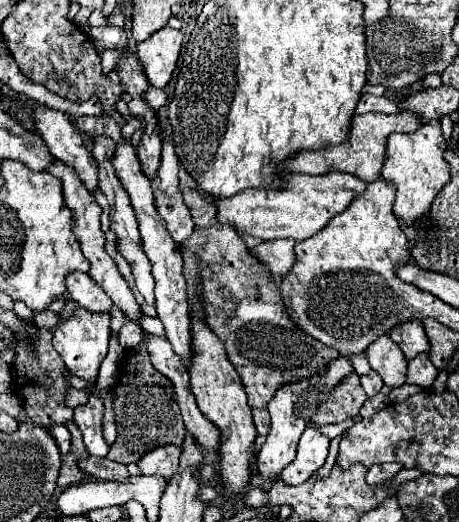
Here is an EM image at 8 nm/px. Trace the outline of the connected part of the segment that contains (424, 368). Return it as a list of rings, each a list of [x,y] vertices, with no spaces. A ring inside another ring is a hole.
[[[420,354],[418,358],[410,360],[408,364],[408,382],[418,384],[422,388],[432,388],[434,380],[438,376],[438,368],[430,362],[428,354]]]

